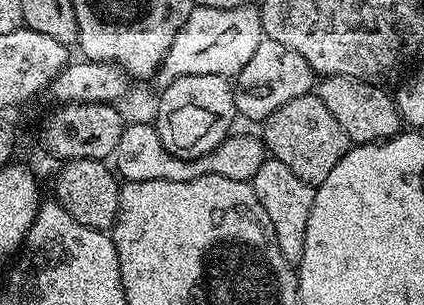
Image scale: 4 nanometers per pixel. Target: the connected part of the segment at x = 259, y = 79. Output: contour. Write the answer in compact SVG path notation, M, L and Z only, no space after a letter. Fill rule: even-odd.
M262 39L259 50L251 54L247 66L235 77L233 84L233 101L237 107L238 117L246 116L249 120L263 122L279 106L287 106L291 98L308 96L315 88L315 74L311 66L307 66L307 58L295 54L295 50L290 50L288 46L281 45L280 42L271 42Z

